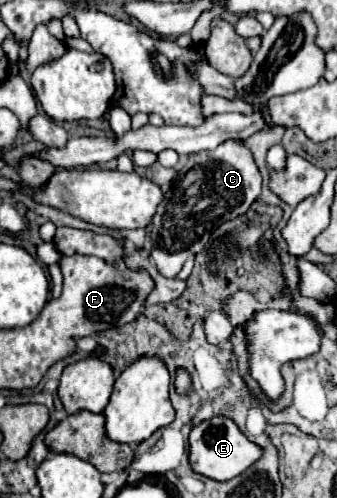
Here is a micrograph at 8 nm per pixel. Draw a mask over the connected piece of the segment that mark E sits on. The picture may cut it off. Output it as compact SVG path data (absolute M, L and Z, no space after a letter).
M212 417L192 427L190 431L190 465L196 473L206 475L216 481L226 481L242 471L246 471L252 463L262 457L262 447L250 441L238 425L228 417Z

